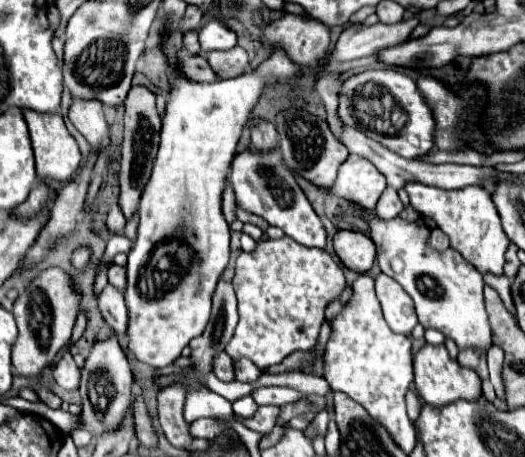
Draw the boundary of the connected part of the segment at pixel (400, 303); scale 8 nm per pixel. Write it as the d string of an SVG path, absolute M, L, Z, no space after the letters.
M378 274L376 276L376 296L382 304L382 312L384 312L388 326L396 334L410 336L410 332L418 324L418 318L416 318L414 302L404 292L404 288L394 278L386 274Z

